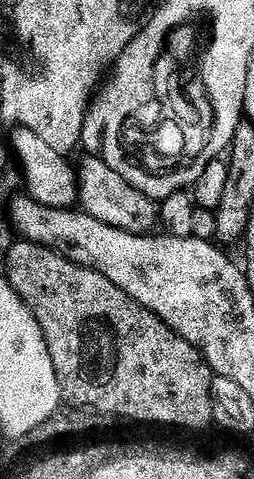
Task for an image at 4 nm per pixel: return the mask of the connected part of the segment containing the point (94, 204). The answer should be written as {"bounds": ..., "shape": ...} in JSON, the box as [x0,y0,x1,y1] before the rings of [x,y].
{"bounds":[77,157,159,235],"shape":[[[96,157],[82,158],[77,171],[77,197],[80,210],[86,215],[95,217],[95,221],[103,221],[103,225],[115,225],[115,229],[123,229],[127,233],[147,235],[156,232],[159,227],[159,207],[154,200],[146,197],[139,189],[135,189],[111,165],[107,165]]]}

